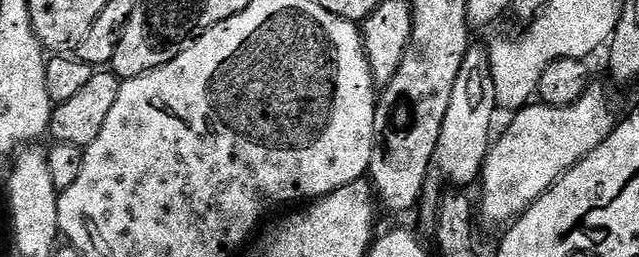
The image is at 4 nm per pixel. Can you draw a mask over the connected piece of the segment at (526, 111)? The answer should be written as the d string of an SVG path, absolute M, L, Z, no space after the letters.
M595 87L588 88L587 92L583 94L583 98L580 99L577 103L573 103L572 105L566 105L565 107L561 107L560 109L555 109L551 105L545 105L542 103L531 103L526 107L518 110L514 114L515 117L511 121L511 126L508 127L507 130L504 131L503 134L498 134L497 140L492 144L491 149L487 153L487 158L485 159L485 163L483 164L483 171L481 174L481 186L483 185L483 198L480 201L477 201L477 213L484 217L485 220L488 221L491 225L500 225L500 227L506 226L508 223L515 220L516 217L519 216L520 213L525 212L525 210L534 203L534 201L541 196L549 186L555 184L556 181L559 180L560 177L563 176L567 170L571 169L575 166L578 161L581 159L585 159L585 155L589 155L594 149L600 145L600 143L609 136L611 130L615 128L617 124L617 117L614 117L611 114L611 105L607 102L607 97L602 93L601 90L595 89Z

